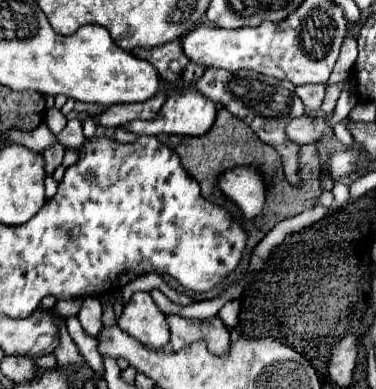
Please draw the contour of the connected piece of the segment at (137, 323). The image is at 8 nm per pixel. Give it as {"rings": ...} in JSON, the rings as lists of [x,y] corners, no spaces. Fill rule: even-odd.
{"rings":[[[148,292],[132,294],[118,318],[118,326],[152,350],[162,350],[170,342],[166,314],[156,306]]]}

